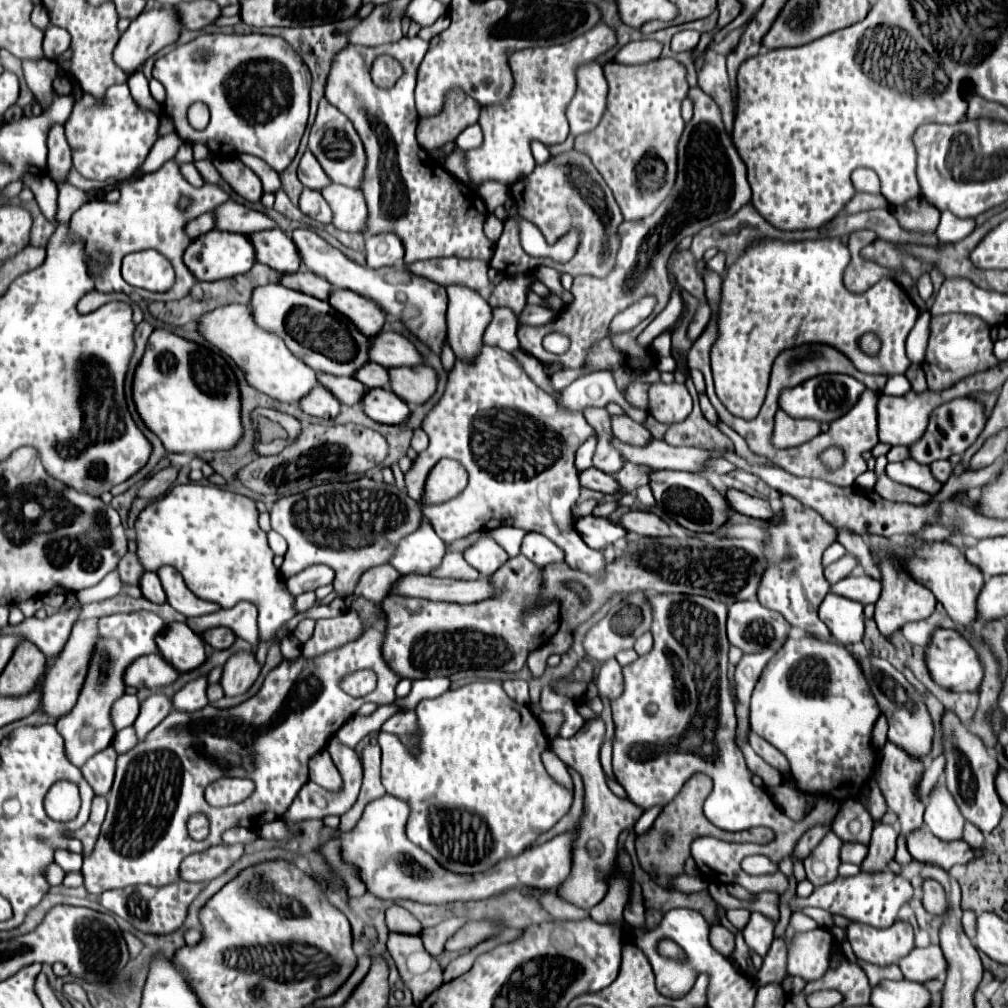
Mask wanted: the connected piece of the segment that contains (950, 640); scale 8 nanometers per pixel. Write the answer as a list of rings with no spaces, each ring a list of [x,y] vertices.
[[[945,628],[933,630],[929,644],[925,648],[925,662],[933,682],[939,684],[941,688],[949,688],[957,692],[975,692],[983,680],[983,668],[979,656],[969,646],[969,642],[955,630],[945,630]]]

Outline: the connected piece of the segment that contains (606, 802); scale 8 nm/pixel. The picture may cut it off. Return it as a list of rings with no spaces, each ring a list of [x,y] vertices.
[[[591,718],[583,724],[583,728],[569,740],[555,738],[551,740],[553,752],[573,770],[577,770],[585,784],[585,812],[577,824],[575,840],[573,840],[573,866],[567,880],[557,888],[557,896],[577,908],[589,910],[599,904],[607,892],[607,880],[613,874],[615,858],[617,858],[617,836],[623,828],[635,826],[643,810],[629,800],[617,798],[605,784],[605,774],[599,764],[599,748],[605,738],[605,724],[601,718]]]

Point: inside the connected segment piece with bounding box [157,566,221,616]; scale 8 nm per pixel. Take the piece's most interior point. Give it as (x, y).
(179, 596)

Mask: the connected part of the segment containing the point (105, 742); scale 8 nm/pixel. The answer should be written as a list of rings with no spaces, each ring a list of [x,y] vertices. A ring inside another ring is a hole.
[[[145,610],[129,612],[129,614],[109,614],[99,620],[101,638],[99,638],[95,654],[91,658],[89,674],[87,674],[85,686],[81,690],[81,696],[79,696],[75,708],[71,712],[67,712],[65,716],[61,716],[55,724],[57,732],[65,740],[65,756],[69,758],[69,762],[73,762],[73,766],[81,768],[93,754],[97,754],[99,750],[103,750],[111,744],[115,730],[113,730],[109,712],[111,712],[113,702],[117,698],[121,698],[125,692],[123,672],[135,658],[157,652],[155,636],[163,628],[165,628],[165,622],[157,614],[145,612]],[[83,728],[93,730],[91,738],[83,738],[83,734],[81,734]]]

